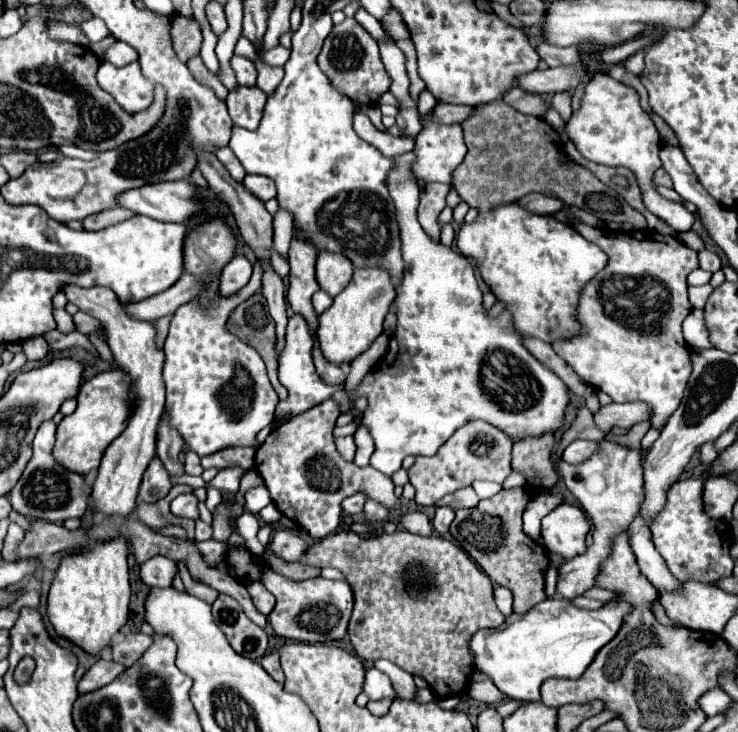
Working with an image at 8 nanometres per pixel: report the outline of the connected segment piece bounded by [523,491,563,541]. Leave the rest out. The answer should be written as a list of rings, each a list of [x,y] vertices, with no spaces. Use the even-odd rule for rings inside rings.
[[[549,491],[545,495],[535,495],[523,513],[525,533],[537,541],[539,531],[541,531],[541,519],[561,503],[563,503],[563,495],[555,493],[555,491]]]

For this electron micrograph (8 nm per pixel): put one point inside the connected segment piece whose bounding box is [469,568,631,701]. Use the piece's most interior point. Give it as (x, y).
(554, 639)

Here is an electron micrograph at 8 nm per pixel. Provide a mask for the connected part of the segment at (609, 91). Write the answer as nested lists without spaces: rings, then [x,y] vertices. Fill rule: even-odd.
[[[597,73],[591,83],[585,87],[585,95],[581,101],[581,107],[571,115],[567,123],[567,135],[573,139],[577,151],[599,165],[609,165],[609,167],[627,167],[633,171],[639,187],[641,187],[641,197],[645,207],[669,223],[675,231],[689,231],[693,227],[693,213],[689,213],[681,203],[665,199],[653,183],[655,171],[661,167],[659,159],[659,131],[653,123],[653,119],[641,109],[639,105],[639,93],[625,85],[615,81],[607,73]]]

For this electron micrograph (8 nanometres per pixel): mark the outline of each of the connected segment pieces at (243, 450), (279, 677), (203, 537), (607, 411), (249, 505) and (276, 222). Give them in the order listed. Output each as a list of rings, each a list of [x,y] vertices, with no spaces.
[[[225,447],[225,451],[217,451],[213,455],[205,455],[201,457],[201,467],[209,469],[209,467],[245,467],[251,469],[253,467],[253,457],[255,457],[255,449],[253,447]]]
[[[273,651],[273,653],[267,653],[263,659],[261,659],[261,667],[279,683],[285,681],[283,677],[283,671],[281,671],[281,665],[279,665],[279,653]]]
[[[201,519],[195,521],[195,539],[197,539],[197,541],[207,541],[207,539],[211,539],[211,533],[213,533],[211,525],[203,523]]]
[[[609,403],[593,413],[597,429],[609,433],[613,427],[633,427],[639,421],[649,419],[649,407],[645,403]]]
[[[257,485],[257,487],[251,487],[247,493],[245,493],[245,509],[253,515],[257,515],[265,505],[271,503],[271,497],[269,497],[269,491],[265,485]]]
[[[275,217],[273,219],[273,249],[287,257],[293,239],[293,217]]]

